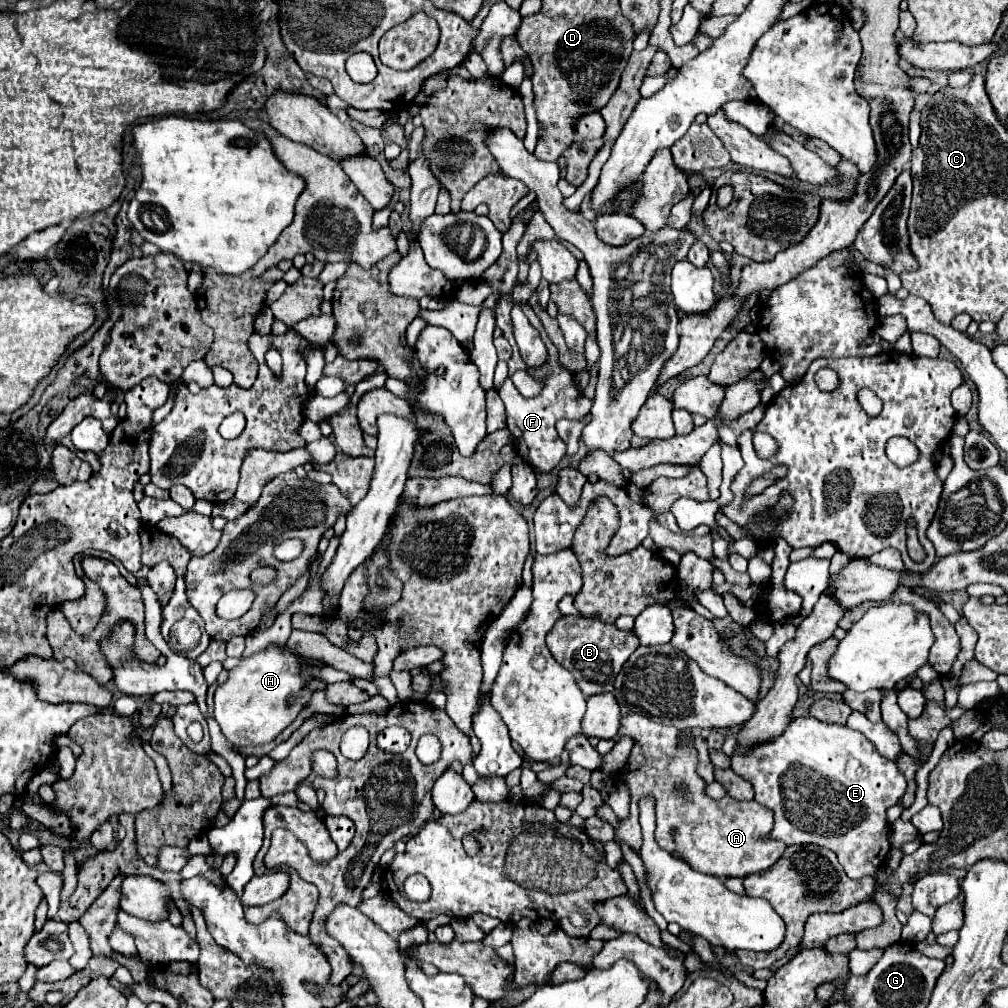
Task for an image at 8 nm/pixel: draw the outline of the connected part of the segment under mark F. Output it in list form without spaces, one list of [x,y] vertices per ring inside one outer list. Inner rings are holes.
[[[502,296],[500,298],[500,304],[496,306],[496,312],[494,312],[494,320],[496,320],[496,326],[502,330],[503,336],[512,345],[512,356],[508,360],[508,378],[504,380],[504,384],[498,388],[498,394],[506,406],[506,412],[508,412],[508,430],[518,446],[518,454],[520,458],[530,464],[536,472],[550,472],[552,468],[556,468],[560,464],[560,460],[564,458],[564,452],[566,452],[566,446],[564,442],[560,440],[554,424],[562,418],[568,418],[568,420],[580,420],[584,418],[588,412],[590,412],[590,406],[592,402],[576,388],[576,380],[574,380],[574,374],[568,372],[560,360],[558,360],[558,348],[550,342],[540,318],[534,314],[534,310],[522,302],[520,308],[524,310],[524,314],[528,316],[530,324],[534,324],[534,328],[538,328],[538,332],[542,334],[542,340],[544,344],[550,348],[550,364],[546,364],[546,368],[542,368],[542,374],[538,372],[536,378],[546,378],[544,380],[544,386],[542,386],[542,392],[534,398],[522,398],[520,392],[514,388],[512,384],[512,374],[518,370],[518,368],[526,368],[526,364],[522,364],[522,356],[518,356],[518,346],[515,342],[512,330],[511,317],[509,314],[509,307],[513,306],[514,298],[512,296]]]

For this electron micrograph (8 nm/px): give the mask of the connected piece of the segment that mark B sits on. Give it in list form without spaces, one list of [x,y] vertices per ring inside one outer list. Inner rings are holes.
[[[564,616],[556,622],[556,626],[546,636],[546,644],[552,656],[562,666],[566,666],[566,670],[574,676],[584,696],[594,696],[614,690],[614,680],[622,670],[622,664],[640,646],[640,640],[632,630],[624,632],[618,630],[614,624],[606,624],[602,620]]]

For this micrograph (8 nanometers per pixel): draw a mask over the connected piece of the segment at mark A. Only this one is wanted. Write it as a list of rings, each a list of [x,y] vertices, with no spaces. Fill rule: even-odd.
[[[624,714],[622,732],[618,736],[634,738],[630,760],[622,772],[632,794],[630,816],[626,820],[620,820],[606,804],[598,810],[598,816],[616,828],[616,842],[624,840],[630,848],[636,850],[642,846],[638,824],[638,800],[646,794],[654,794],[658,844],[662,844],[662,848],[666,848],[668,852],[680,856],[694,870],[718,878],[744,878],[774,866],[784,854],[786,844],[768,836],[774,824],[774,814],[770,812],[770,808],[754,800],[738,802],[730,796],[724,796],[722,800],[708,798],[704,794],[706,782],[696,772],[696,750],[690,744],[678,746],[678,734],[680,730],[646,720],[646,716]]]

